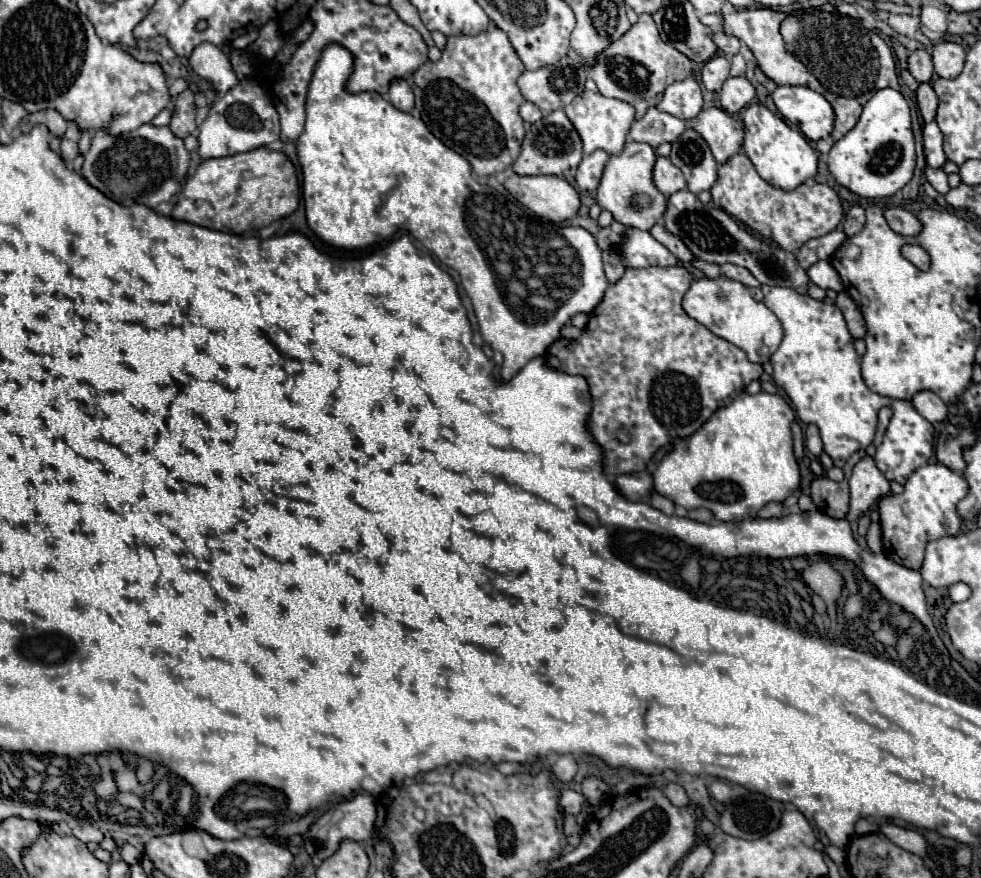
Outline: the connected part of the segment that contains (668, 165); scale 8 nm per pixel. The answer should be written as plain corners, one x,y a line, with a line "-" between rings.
658,158
656,160
654,182
656,182
656,188
666,196
670,196
674,192
680,192
680,190
686,190
684,174
680,174
680,168
672,166
672,162
668,162
668,158

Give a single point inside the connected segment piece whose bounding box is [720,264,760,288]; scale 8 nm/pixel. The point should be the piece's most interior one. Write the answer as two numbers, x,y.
736,273

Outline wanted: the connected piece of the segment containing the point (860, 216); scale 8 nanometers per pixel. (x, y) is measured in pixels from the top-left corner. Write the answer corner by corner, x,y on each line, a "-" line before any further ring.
852,206
846,216
844,216
844,232
846,236
856,236
864,228
864,208
862,206

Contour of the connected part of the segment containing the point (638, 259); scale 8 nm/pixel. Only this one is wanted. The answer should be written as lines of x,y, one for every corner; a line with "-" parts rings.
636,228
626,230
624,242
616,248
624,268
646,268
646,266
682,266
682,262
650,232

